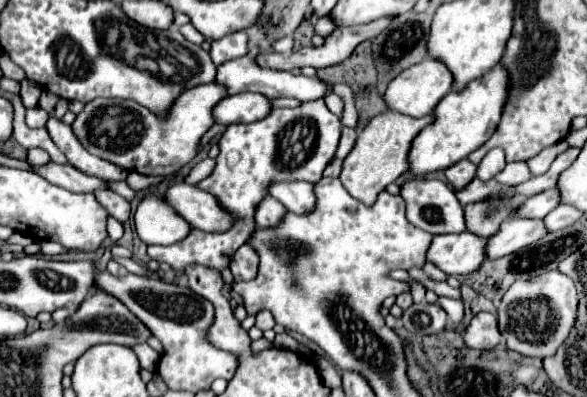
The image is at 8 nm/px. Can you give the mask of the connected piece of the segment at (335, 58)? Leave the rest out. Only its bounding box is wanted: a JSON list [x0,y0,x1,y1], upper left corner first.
[254,18,390,70]

